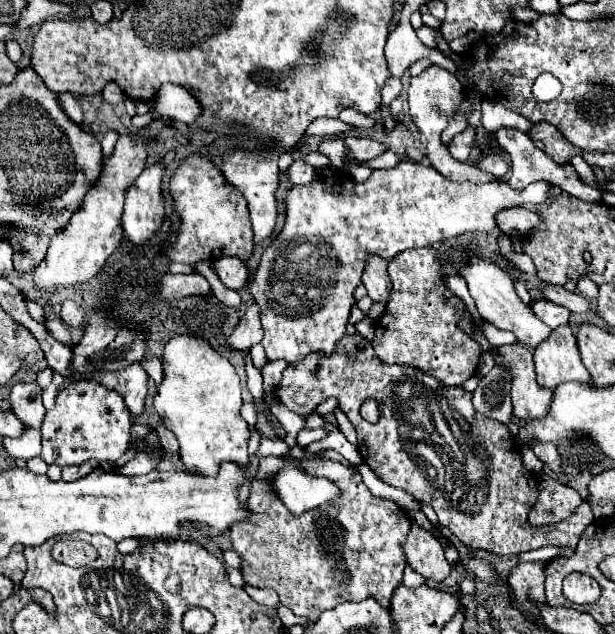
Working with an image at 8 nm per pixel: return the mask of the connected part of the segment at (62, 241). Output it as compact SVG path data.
M119 136L115 144L115 152L109 160L103 162L99 182L97 186L93 186L93 190L89 190L83 208L73 214L65 230L57 232L57 236L51 238L45 260L33 270L31 276L39 294L55 294L75 284L87 282L103 268L105 260L119 246L123 238L123 228L121 228L121 214L123 214L123 200L125 200L123 194L129 186L133 186L133 182L145 168L147 140L149 138L145 136L135 136L135 138Z

